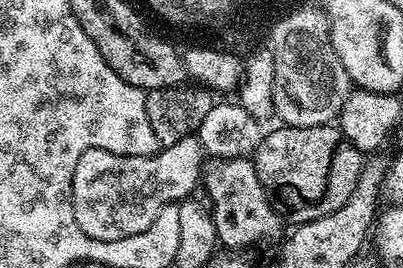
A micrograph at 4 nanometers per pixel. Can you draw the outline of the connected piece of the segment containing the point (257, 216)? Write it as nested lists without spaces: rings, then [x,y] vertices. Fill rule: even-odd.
[[[209,158],[203,164],[202,185],[210,193],[212,219],[216,222],[217,237],[228,249],[252,247],[263,239],[272,239],[280,231],[280,214],[272,208],[270,192],[258,181],[256,164],[251,158]]]

